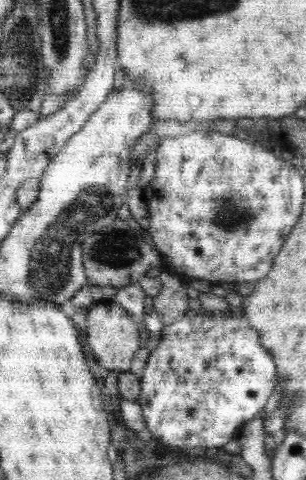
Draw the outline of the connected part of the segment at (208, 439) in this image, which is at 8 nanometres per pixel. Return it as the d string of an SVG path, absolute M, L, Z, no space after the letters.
M189 309L181 320L171 324L170 326L164 326L159 345L152 350L147 356L144 368L143 376L140 378L142 384L142 392L138 403L141 405L143 411L143 418L145 419L146 428L152 434L152 438L159 439L159 441L169 445L169 447L187 447L187 448L211 448L211 447L223 447L230 440L238 438L241 429L252 418L257 417L262 408L267 405L268 400L273 394L275 386L279 381L276 373L277 366L273 363L273 357L269 354L268 350L263 348L260 343L259 332L251 327L251 323L243 314L232 314L230 312L223 311L210 311L207 309Z

